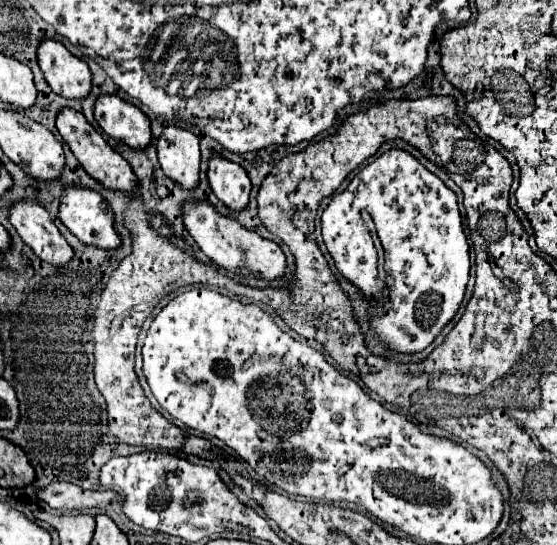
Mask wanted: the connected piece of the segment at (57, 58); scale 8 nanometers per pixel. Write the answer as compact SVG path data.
M44 39L38 45L38 65L54 93L66 99L82 99L90 93L92 73L60 41Z

